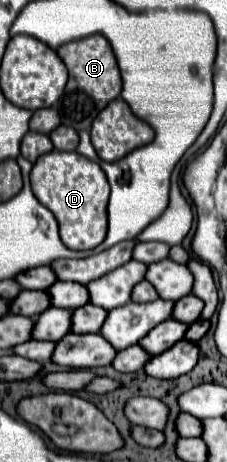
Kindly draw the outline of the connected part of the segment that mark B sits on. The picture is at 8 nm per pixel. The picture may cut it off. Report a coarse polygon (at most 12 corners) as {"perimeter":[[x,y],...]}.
{"perimeter":[[102,34],[62,44],[68,84],[62,124],[90,130],[120,96],[116,56]]}

